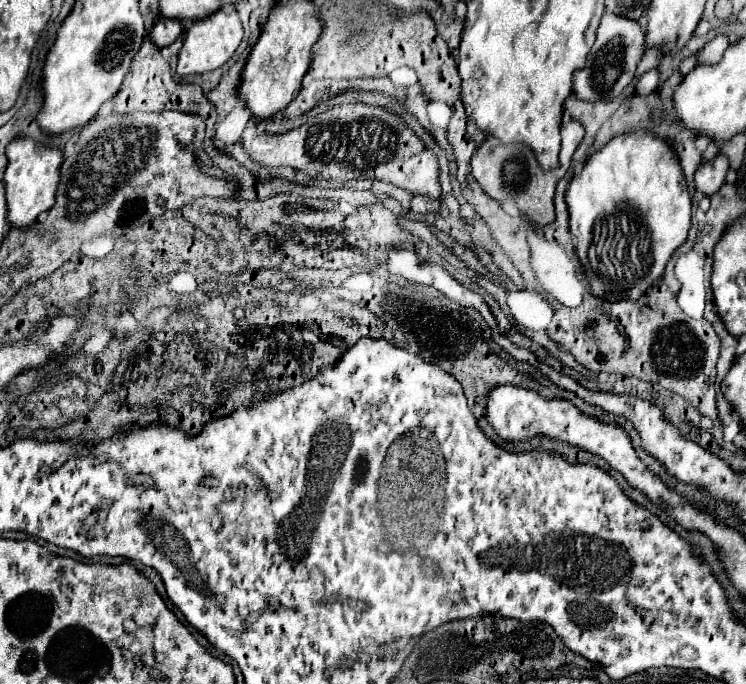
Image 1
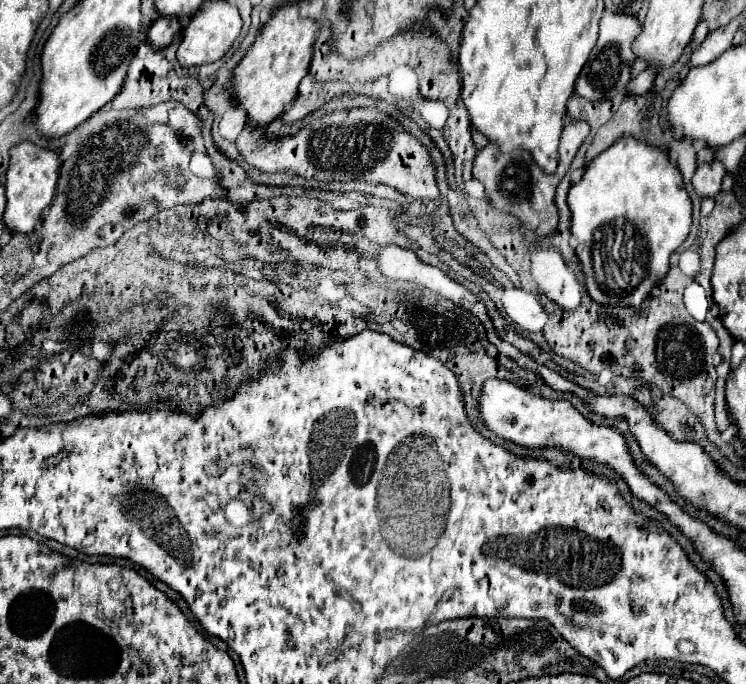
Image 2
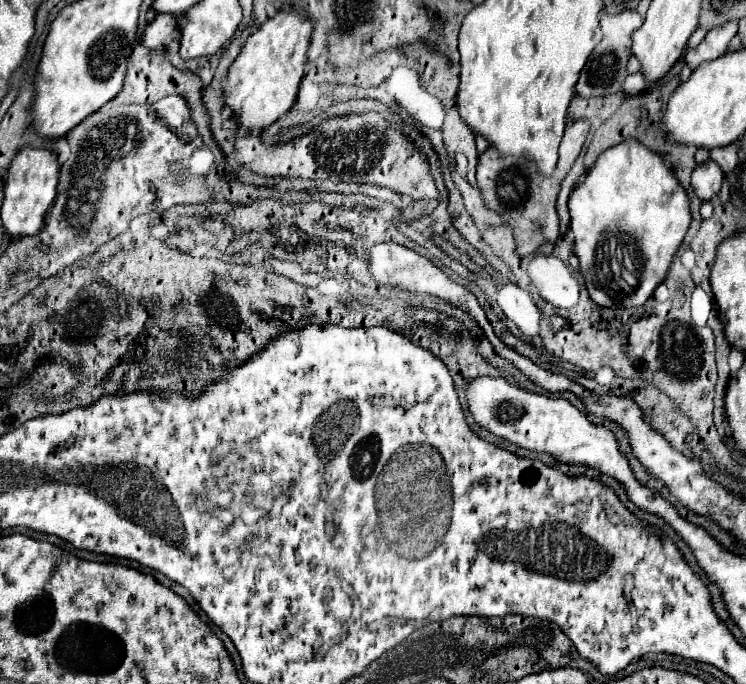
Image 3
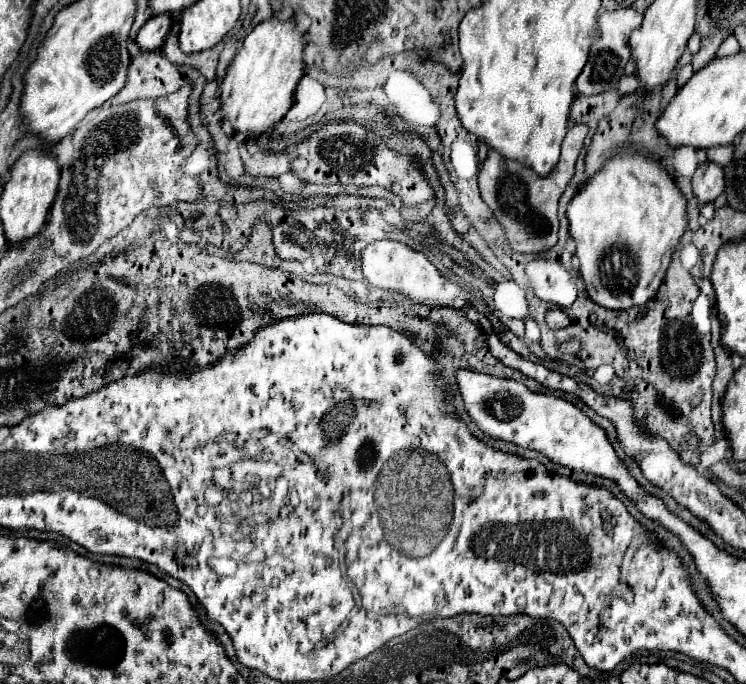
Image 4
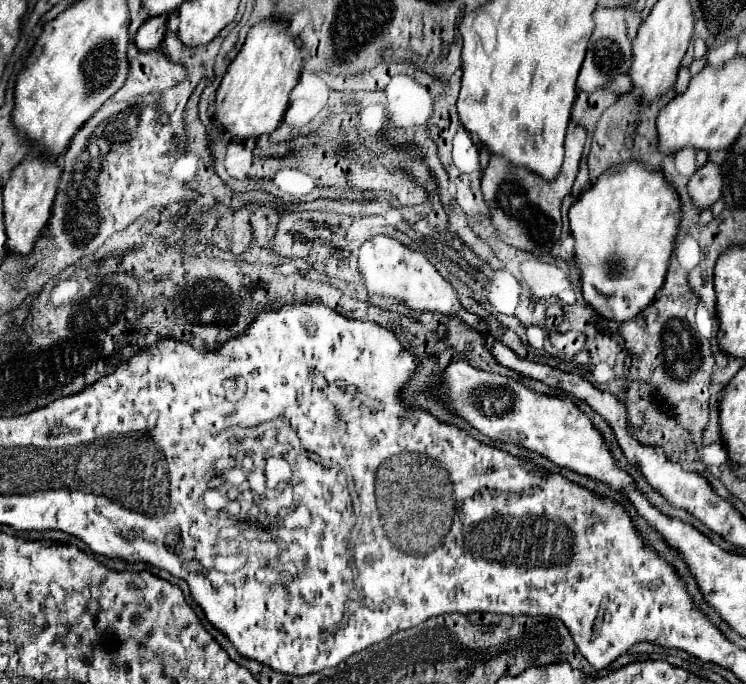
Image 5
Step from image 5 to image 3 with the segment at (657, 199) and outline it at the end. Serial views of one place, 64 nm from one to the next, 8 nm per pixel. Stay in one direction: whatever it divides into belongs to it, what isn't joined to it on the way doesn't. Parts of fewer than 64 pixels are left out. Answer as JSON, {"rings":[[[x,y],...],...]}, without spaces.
{"rings":[[[624,140],[620,142],[618,146],[612,146],[608,148],[608,152],[602,152],[598,162],[592,166],[592,170],[586,174],[584,182],[580,182],[576,186],[576,190],[572,192],[570,200],[568,200],[568,210],[570,210],[570,230],[574,232],[574,254],[578,256],[580,260],[580,272],[586,280],[586,290],[590,294],[590,298],[600,304],[600,306],[606,306],[606,308],[634,308],[634,306],[642,306],[656,290],[656,286],[660,282],[664,282],[666,278],[666,272],[670,268],[670,262],[672,262],[672,256],[676,254],[676,250],[680,248],[684,236],[686,236],[686,230],[690,226],[690,202],[688,202],[688,196],[686,196],[686,190],[680,186],[680,182],[676,180],[674,172],[668,170],[668,166],[664,164],[662,156],[652,152],[650,148],[646,148],[644,144],[640,144],[638,140]]]}

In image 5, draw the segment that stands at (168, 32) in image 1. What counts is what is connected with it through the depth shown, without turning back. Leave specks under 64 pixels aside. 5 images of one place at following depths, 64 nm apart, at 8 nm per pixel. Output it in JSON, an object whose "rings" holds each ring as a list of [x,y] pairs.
{"rings":[[[166,14],[156,16],[156,18],[148,18],[148,20],[140,26],[140,30],[138,30],[136,38],[134,38],[136,48],[140,48],[140,50],[144,50],[144,52],[156,50],[156,48],[162,44],[162,40],[164,40],[166,22],[168,22],[168,16],[166,16]]]}

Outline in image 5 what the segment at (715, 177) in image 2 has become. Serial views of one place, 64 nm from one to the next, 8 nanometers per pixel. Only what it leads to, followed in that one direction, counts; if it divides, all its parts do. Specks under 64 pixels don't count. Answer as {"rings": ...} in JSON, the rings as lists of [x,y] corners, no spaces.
{"rings":[[[708,162],[700,170],[696,170],[688,182],[688,194],[698,210],[710,208],[722,196],[720,166]]]}

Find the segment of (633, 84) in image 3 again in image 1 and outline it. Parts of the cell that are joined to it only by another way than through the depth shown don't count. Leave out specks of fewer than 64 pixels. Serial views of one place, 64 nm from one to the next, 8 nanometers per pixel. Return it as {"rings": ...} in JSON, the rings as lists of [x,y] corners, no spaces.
{"rings":[[[648,70],[636,82],[636,94],[652,94],[658,90],[658,70]]]}

